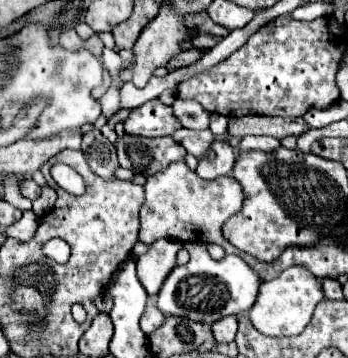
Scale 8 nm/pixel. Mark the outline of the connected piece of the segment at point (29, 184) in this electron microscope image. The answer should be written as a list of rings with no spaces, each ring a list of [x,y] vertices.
[[[23,179],[19,183],[19,189],[21,189],[21,195],[27,197],[27,199],[31,199],[31,201],[35,201],[39,197],[39,193],[41,193],[41,187],[33,179]]]

